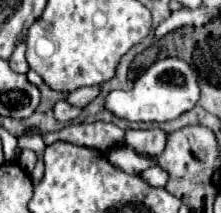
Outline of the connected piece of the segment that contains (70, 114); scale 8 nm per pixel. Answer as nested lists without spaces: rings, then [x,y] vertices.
[[[64,100],[56,102],[56,106],[54,106],[54,118],[56,118],[58,122],[70,122],[70,120],[74,120],[78,114],[80,114],[80,108],[74,108],[74,106],[70,106],[70,104],[64,102]]]

